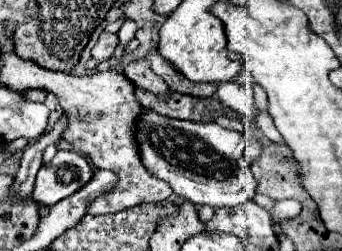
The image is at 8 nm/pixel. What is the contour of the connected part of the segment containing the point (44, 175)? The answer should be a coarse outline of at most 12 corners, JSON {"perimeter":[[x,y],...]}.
{"perimeter":[[58,150],[36,174],[32,198],[52,206],[94,172],[82,154]]}

